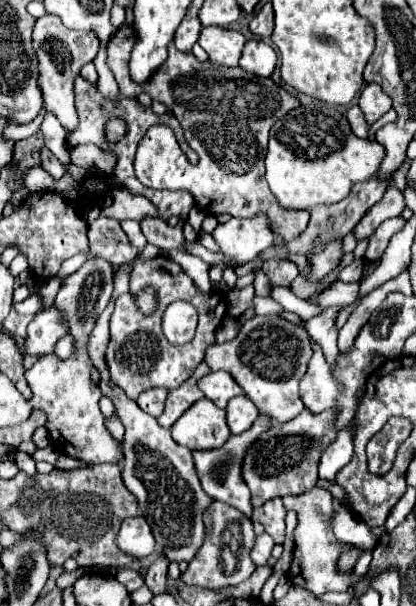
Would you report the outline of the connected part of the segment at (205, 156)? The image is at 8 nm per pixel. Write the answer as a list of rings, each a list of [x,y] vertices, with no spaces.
[[[121,27],[107,45],[107,65],[115,75],[121,97],[137,99],[141,93],[147,93],[153,101],[161,101],[179,119],[189,147],[199,155],[199,163],[193,169],[193,165],[187,161],[185,153],[181,151],[179,143],[175,141],[173,131],[165,125],[153,125],[137,147],[137,157],[135,157],[135,175],[137,175],[137,179],[143,181],[143,185],[155,187],[155,189],[167,189],[167,183],[169,183],[169,189],[173,189],[173,191],[177,191],[177,189],[189,191],[195,199],[195,205],[199,209],[203,209],[205,213],[209,213],[209,215],[231,213],[235,217],[251,217],[251,215],[257,215],[257,213],[265,211],[271,217],[273,231],[277,235],[281,235],[285,241],[295,239],[301,231],[305,231],[307,221],[309,221],[309,211],[281,207],[277,203],[277,197],[271,193],[271,189],[265,181],[265,165],[263,165],[263,159],[265,159],[265,153],[267,153],[269,129],[285,113],[295,109],[299,105],[299,99],[289,95],[271,77],[257,77],[257,75],[251,75],[251,73],[243,71],[241,67],[229,69],[229,67],[221,67],[221,65],[213,65],[213,63],[201,63],[195,55],[185,55],[185,53],[177,51],[173,47],[173,43],[169,45],[167,63],[163,63],[163,67],[157,69],[153,79],[145,85],[133,83],[133,79],[129,77],[129,69],[127,69],[129,55],[131,55],[131,49],[133,49],[133,39],[135,39],[133,29],[131,27]]]

